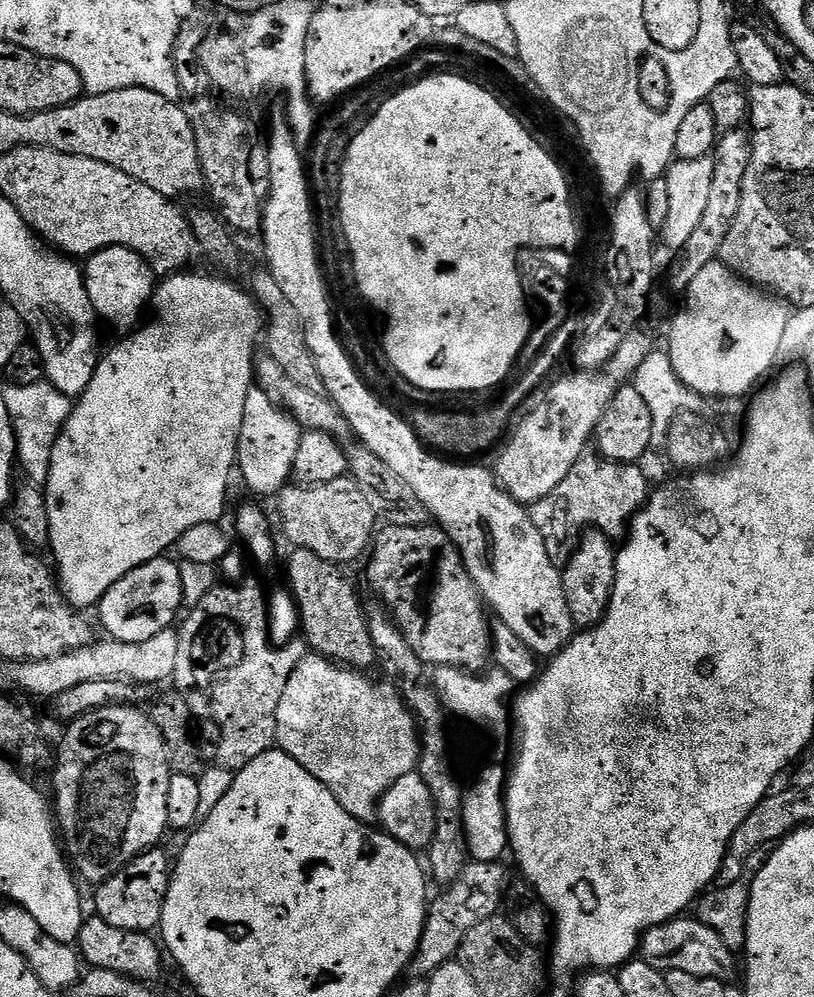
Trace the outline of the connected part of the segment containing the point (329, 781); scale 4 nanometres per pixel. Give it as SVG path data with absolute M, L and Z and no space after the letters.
M308 654L301 659L295 670L290 673L288 680L284 684L284 689L280 691L280 699L276 702L276 711L274 713L274 744L279 751L285 752L294 762L298 762L298 766L302 770L306 770L309 775L320 782L340 803L342 810L349 812L356 820L368 822L376 816L376 806L380 803L384 791L394 782L398 782L398 778L413 775L414 767L418 762L418 742L414 716L407 705L404 705L401 701L400 704L396 700L395 690L390 685L375 684L370 677L363 676L360 670L349 670L347 667L326 660L322 656Z

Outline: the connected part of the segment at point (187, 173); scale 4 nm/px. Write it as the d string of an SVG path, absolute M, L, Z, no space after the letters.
M145 88L116 90L116 94L118 94L118 142L102 142L102 158L94 158L94 162L114 166L114 170L130 174L130 178L150 186L150 190L158 190L158 194L163 196L177 198L176 196L190 195L198 188L198 166L194 157L196 137L192 134L192 127L183 107L179 103L155 96Z

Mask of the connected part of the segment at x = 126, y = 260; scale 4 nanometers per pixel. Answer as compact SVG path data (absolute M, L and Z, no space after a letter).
M104 248L87 257L83 265L82 277L84 290L92 303L92 311L101 321L104 320L112 328L117 328L120 334L127 334L141 323L140 311L145 311L146 305L154 294L158 283L152 267L141 256L125 248Z

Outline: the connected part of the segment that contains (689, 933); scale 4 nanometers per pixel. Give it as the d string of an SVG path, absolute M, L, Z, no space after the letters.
M684 919L667 920L665 924L654 926L649 932L644 933L638 943L639 959L659 968L663 973L682 970L682 974L727 981L727 976L735 968L737 971L738 964L737 961L736 964L732 961L732 952L724 945L724 938L712 928L700 923L699 919Z

